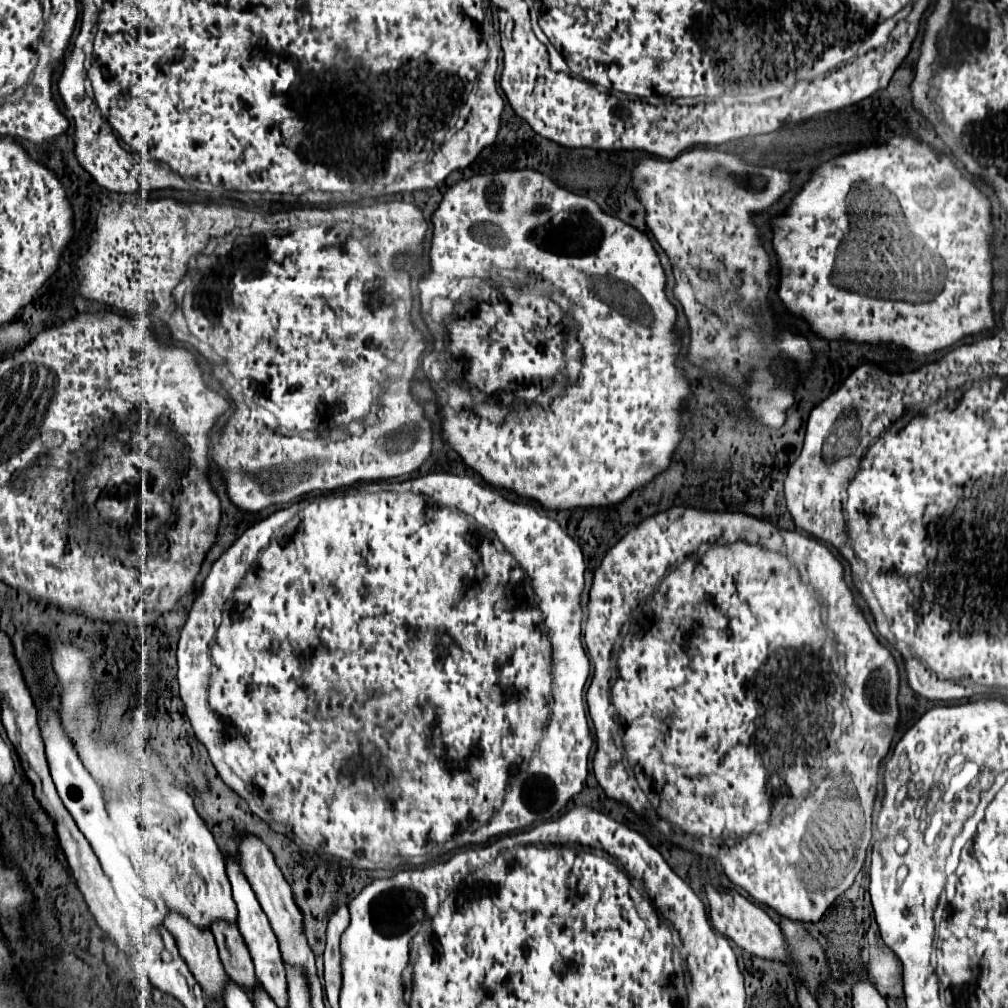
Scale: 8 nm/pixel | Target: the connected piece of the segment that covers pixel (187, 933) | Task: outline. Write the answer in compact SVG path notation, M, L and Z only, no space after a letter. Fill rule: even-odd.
M171 909L167 911L163 925L173 933L173 937L177 941L177 947L179 947L179 953L185 959L185 963L189 965L191 973L195 975L197 983L203 987L203 993L207 997L221 999L221 979L225 979L225 971L223 971L223 963L217 955L217 945L215 945L213 933L207 927L193 925L185 915L181 915L179 911L171 911Z

